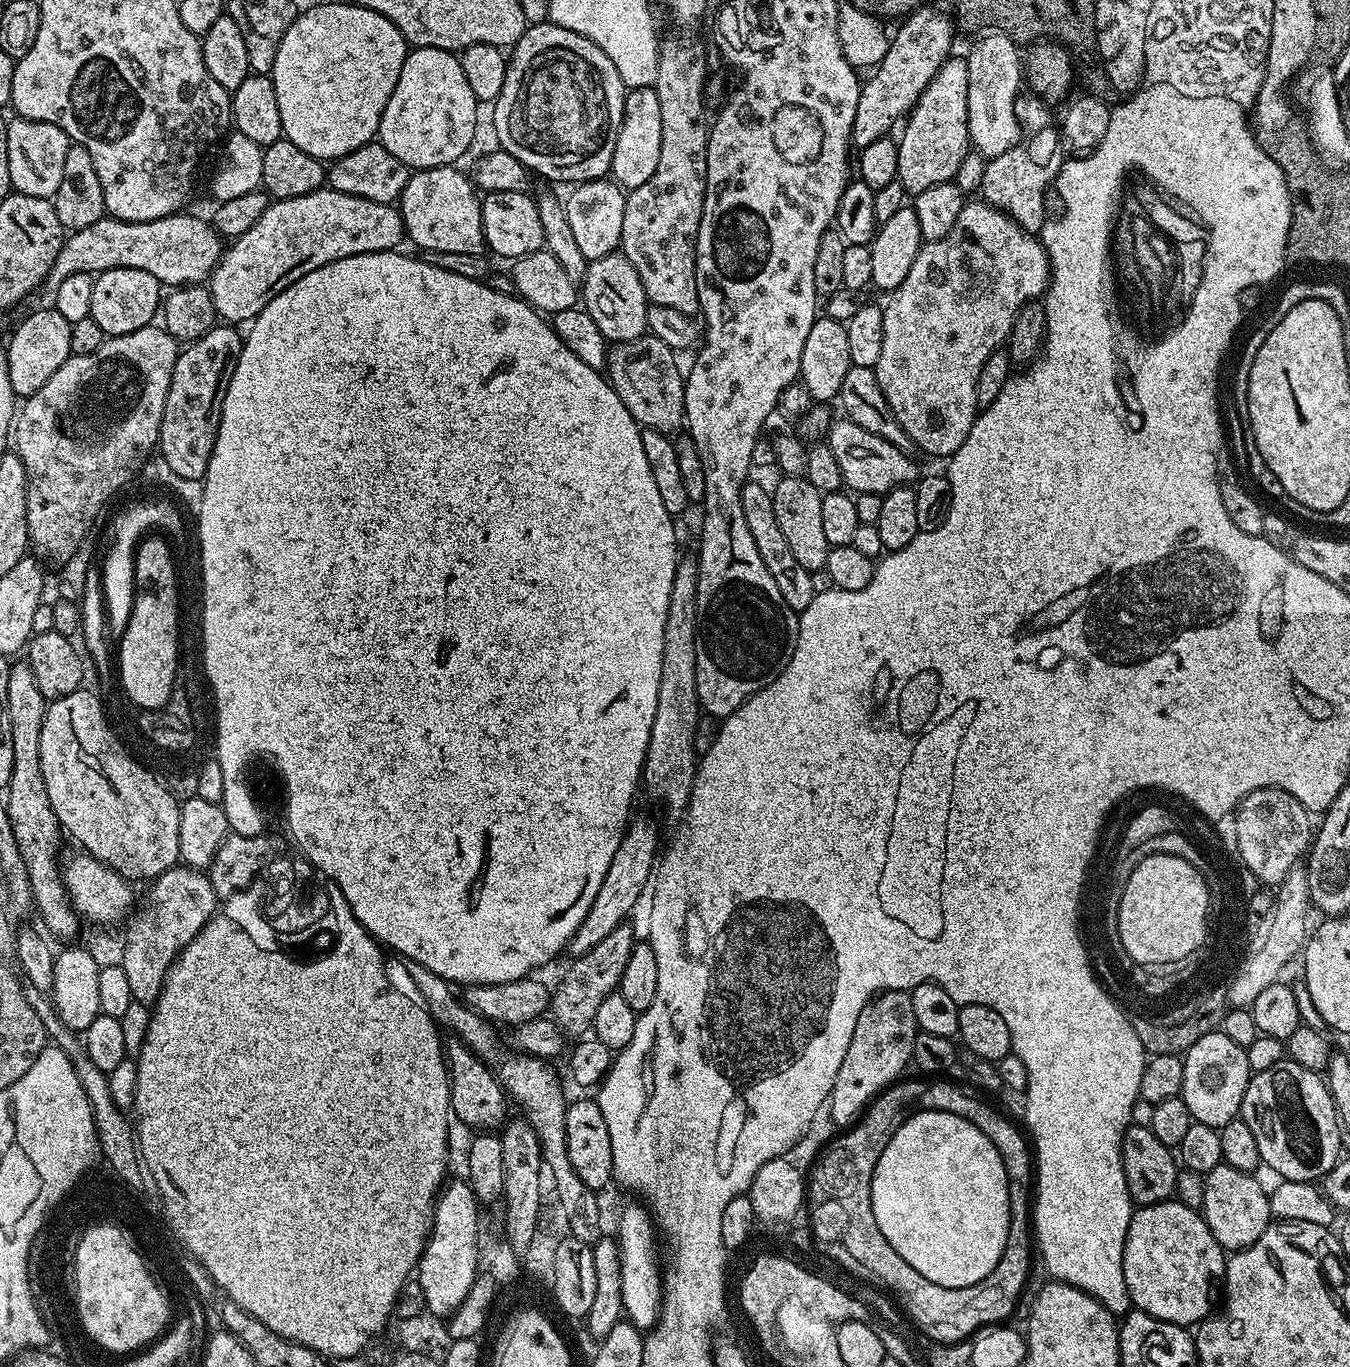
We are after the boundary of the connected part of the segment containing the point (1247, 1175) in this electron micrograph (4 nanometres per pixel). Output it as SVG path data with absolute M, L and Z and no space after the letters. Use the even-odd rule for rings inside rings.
M1221 1162L1214 1170L1203 1173L1206 1190L1202 1197L1202 1215L1210 1226L1210 1234L1229 1253L1249 1248L1268 1229L1273 1219L1269 1189L1263 1188L1250 1172L1234 1170L1234 1166Z

